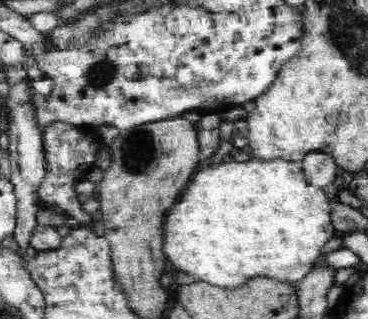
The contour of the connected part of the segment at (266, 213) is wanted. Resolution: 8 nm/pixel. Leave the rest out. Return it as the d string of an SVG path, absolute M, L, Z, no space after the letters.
M252 158L245 162L205 162L202 171L196 171L174 204L162 225L163 255L174 267L210 285L238 286L256 275L294 285L318 264L322 247L336 231L326 192L309 184L300 161Z

